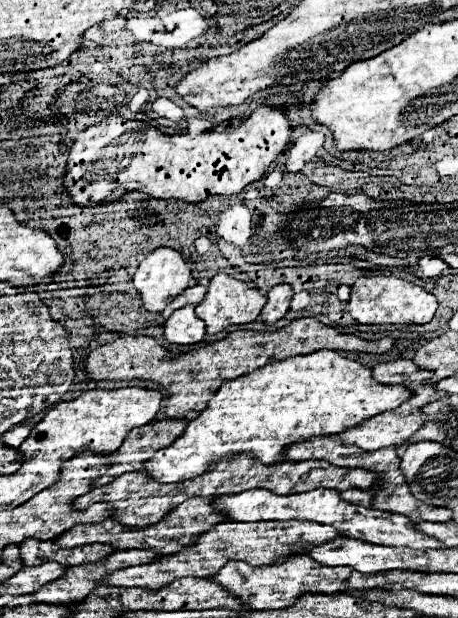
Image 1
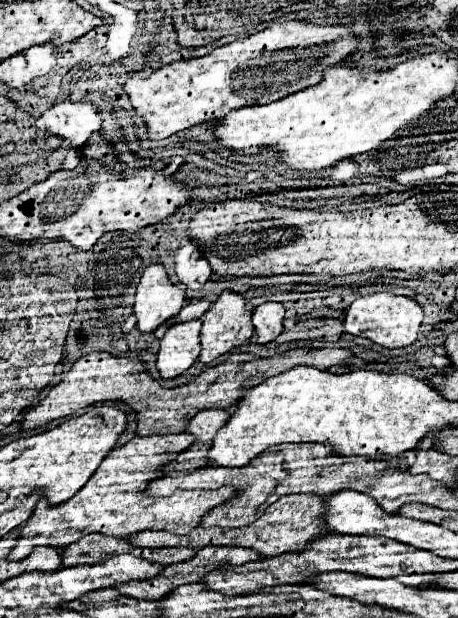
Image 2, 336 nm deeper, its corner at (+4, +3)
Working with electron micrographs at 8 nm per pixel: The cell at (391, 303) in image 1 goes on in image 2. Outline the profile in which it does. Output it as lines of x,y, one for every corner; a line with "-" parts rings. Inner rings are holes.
370,293
370,295
358,297
346,309
346,319
344,319
346,333
368,337
374,343
388,349
412,345
418,337
420,325
422,325
422,307
418,305
418,301
412,297
392,295
392,293

